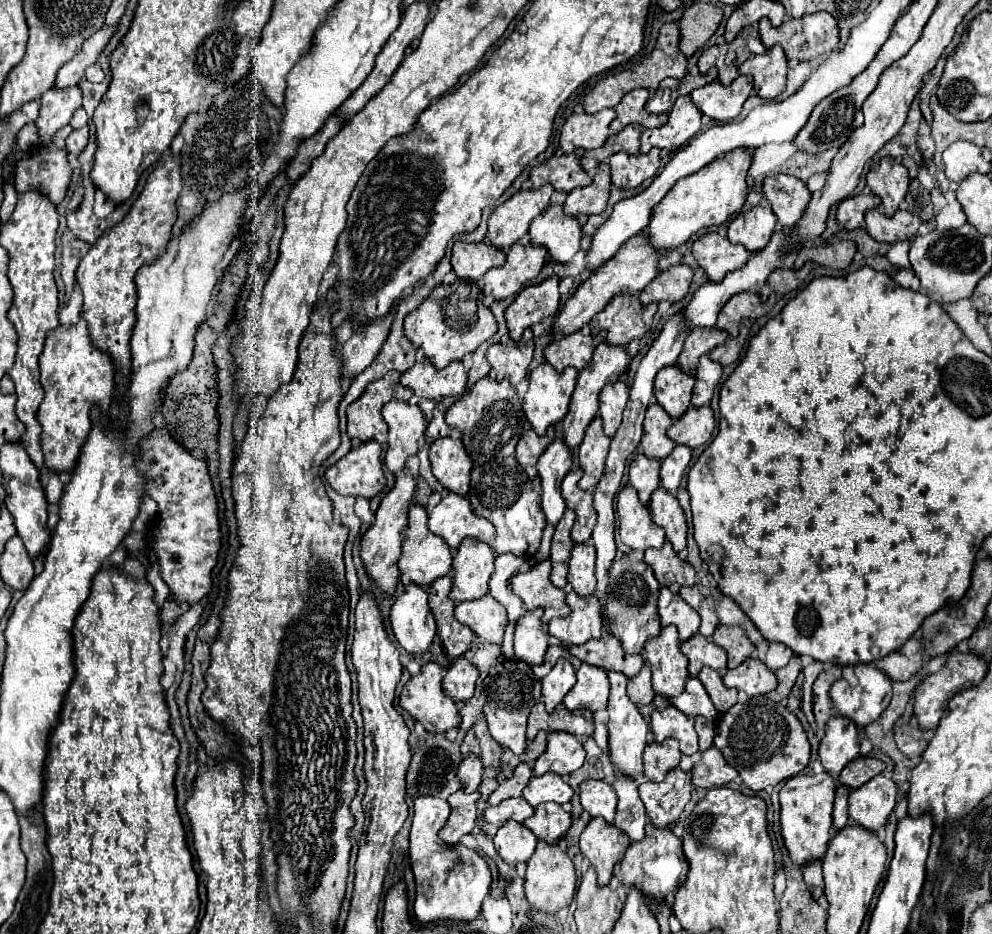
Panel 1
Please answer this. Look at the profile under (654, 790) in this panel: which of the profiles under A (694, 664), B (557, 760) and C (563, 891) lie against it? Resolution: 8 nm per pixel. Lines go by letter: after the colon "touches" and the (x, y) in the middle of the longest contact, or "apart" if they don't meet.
A: apart
B: apart
C: apart

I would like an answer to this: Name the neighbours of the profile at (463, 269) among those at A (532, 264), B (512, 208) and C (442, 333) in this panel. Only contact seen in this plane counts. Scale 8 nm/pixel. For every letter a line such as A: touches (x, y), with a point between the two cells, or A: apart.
A: touches (495, 267)
B: touches (498, 249)
C: touches (467, 280)

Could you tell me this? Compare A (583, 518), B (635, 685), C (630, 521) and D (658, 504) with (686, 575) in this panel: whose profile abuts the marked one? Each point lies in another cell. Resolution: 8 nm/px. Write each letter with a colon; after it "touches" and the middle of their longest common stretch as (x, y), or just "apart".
A: apart
B: apart
C: touches (656, 547)
D: touches (671, 545)

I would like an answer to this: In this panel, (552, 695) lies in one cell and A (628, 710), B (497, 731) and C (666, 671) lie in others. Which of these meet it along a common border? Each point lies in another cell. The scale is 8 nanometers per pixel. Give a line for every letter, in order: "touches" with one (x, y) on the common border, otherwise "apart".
A: apart
B: touches (540, 688)
C: apart

